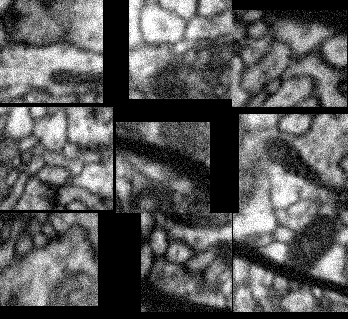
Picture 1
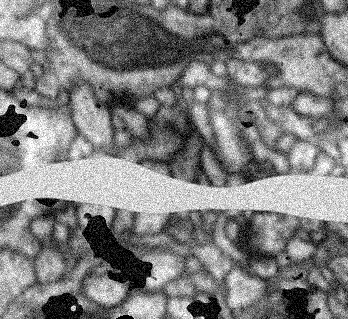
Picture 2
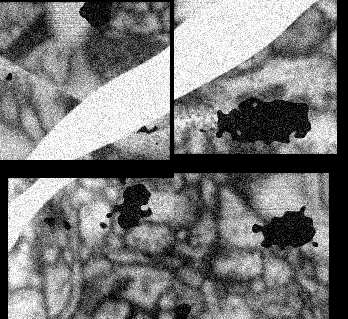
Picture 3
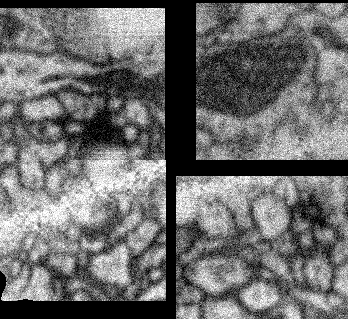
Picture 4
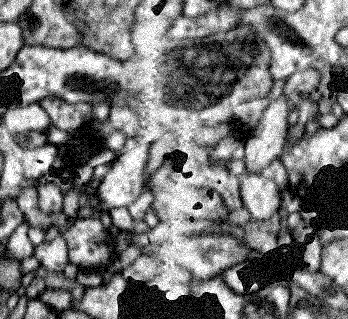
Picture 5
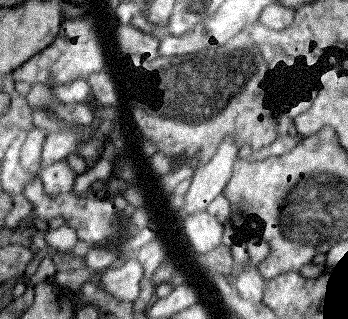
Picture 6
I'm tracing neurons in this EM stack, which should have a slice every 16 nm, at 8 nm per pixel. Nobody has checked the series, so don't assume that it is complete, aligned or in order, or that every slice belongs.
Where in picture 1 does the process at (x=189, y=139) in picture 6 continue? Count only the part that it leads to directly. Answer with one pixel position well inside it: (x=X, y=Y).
(x=207, y=86)

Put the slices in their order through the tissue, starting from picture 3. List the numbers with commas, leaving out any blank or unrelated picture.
3, 1, 5, 4, 2, 6

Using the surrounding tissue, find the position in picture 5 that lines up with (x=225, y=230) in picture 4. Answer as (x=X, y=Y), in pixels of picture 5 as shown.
(x=213, y=211)

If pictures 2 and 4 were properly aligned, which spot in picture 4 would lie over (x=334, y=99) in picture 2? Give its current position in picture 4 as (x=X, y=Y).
(x=20, y=102)

